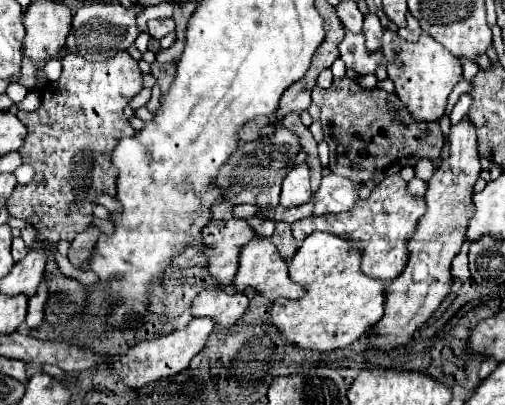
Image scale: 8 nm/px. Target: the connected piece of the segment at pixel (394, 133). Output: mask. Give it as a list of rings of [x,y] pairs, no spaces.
[[[342,77],[334,79],[328,89],[316,85],[312,91],[312,103],[322,111],[320,125],[330,147],[328,167],[334,173],[338,173],[338,165],[386,167],[390,171],[400,171],[402,167],[414,167],[420,159],[436,161],[442,151],[444,137],[440,125],[416,123],[394,93],[386,93],[378,87],[364,89],[354,79]]]

